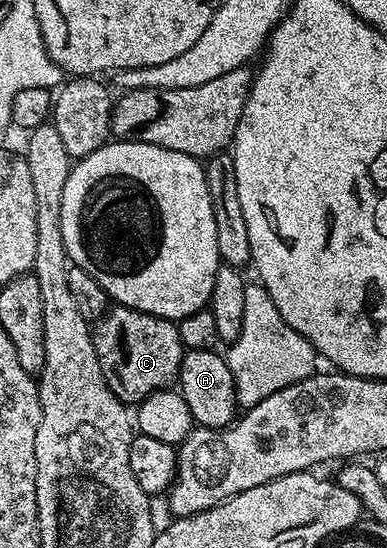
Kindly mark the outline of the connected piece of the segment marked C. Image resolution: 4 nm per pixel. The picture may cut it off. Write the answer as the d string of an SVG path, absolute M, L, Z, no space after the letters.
M112 306L95 325L94 339L101 365L111 373L114 380L116 375L115 383L118 388L120 383L119 391L129 405L139 404L152 392L171 389L179 381L186 349L180 341L179 327L173 321L133 308Z

